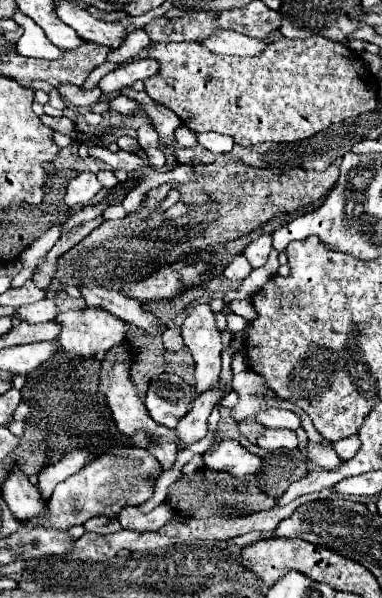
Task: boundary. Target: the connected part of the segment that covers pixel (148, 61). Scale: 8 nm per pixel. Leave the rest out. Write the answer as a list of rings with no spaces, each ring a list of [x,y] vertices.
[[[142,58],[128,62],[126,66],[110,72],[100,80],[100,88],[104,94],[118,94],[122,88],[132,86],[136,80],[146,80],[158,72],[160,64],[154,58]]]

